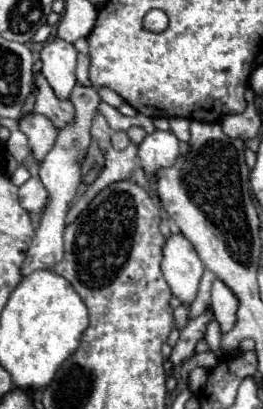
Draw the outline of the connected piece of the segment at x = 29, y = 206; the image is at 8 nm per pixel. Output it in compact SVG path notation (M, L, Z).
M31 177L23 187L19 187L19 201L25 211L29 213L41 213L47 205L47 191L43 189L43 183L39 177Z

